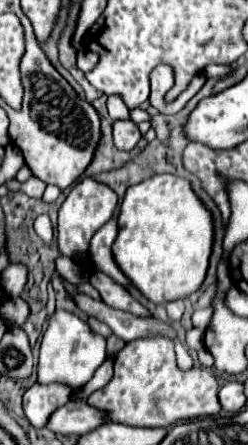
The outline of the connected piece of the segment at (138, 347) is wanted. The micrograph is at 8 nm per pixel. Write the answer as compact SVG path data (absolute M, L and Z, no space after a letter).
M162 337L126 343L122 351L114 357L114 375L110 383L94 391L86 399L86 403L108 413L108 423L134 427L170 427L176 421L216 415L220 411L218 381L214 373L204 367L182 371L176 365L172 341Z

